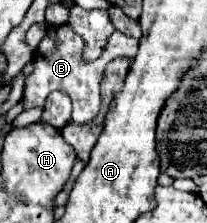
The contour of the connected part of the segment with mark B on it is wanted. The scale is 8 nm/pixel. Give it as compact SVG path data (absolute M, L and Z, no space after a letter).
M51 26L47 36L41 40L41 44L35 52L35 70L25 78L25 94L23 94L25 108L43 106L49 92L63 90L73 100L73 118L71 120L77 124L85 124L85 122L93 120L101 108L103 68L107 68L107 64L113 58L119 58L119 56L133 58L137 54L137 46L139 44L135 38L129 38L121 32L113 32L107 40L107 46L103 48L101 58L87 62L87 60L83 60L83 40L79 40L79 36L69 26Z

